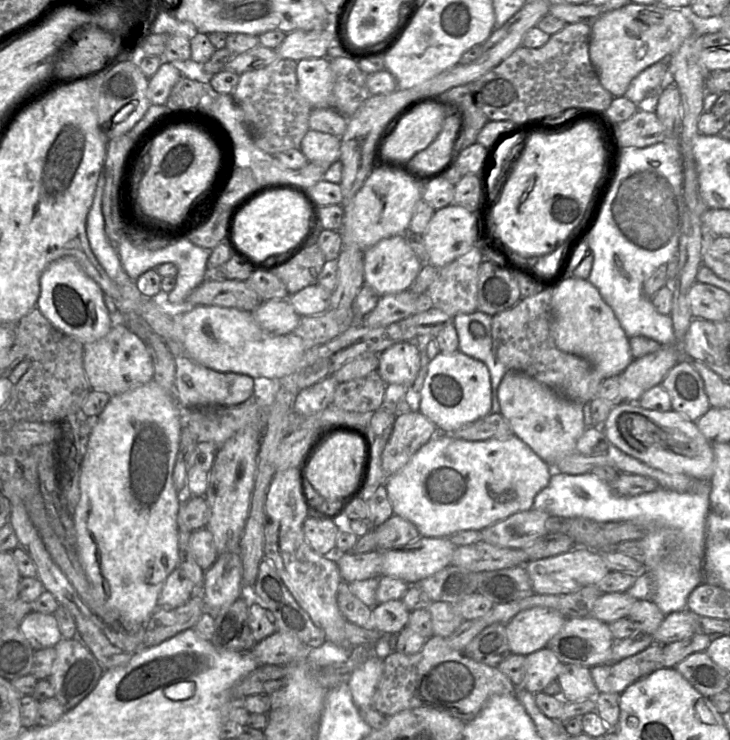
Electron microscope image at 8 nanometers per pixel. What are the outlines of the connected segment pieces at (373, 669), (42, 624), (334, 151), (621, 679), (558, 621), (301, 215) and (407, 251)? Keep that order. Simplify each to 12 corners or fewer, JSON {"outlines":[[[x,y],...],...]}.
{"outlines":[[[373,656],[351,674],[358,709],[373,706],[383,659]],[[32,611],[19,629],[36,651],[63,638],[54,614]],[[310,129],[300,150],[329,167],[340,159],[340,137]],[[654,643],[618,662],[590,667],[598,692],[621,694],[662,667]],[[545,607],[506,624],[511,653],[547,647],[565,621]],[[267,192],[238,213],[234,240],[260,262],[306,232],[308,205]],[[405,235],[364,252],[365,284],[409,289],[423,265]]]}

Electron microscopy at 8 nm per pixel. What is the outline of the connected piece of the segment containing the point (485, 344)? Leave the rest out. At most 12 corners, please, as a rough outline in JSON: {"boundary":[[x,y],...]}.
{"boundary":[[476,310],[453,317],[459,351],[490,373],[493,413],[507,368],[497,359],[492,316]]}

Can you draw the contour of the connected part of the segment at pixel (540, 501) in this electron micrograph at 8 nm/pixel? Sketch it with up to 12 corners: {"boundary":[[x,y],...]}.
{"boundary":[[554,471],[533,508],[649,528],[642,562],[663,614],[704,582],[710,482],[614,494]]}

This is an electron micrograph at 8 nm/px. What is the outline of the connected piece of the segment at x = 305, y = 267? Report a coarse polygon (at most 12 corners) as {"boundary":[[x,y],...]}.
{"boundary":[[317,242],[275,274],[289,295],[317,284],[326,258]]}

